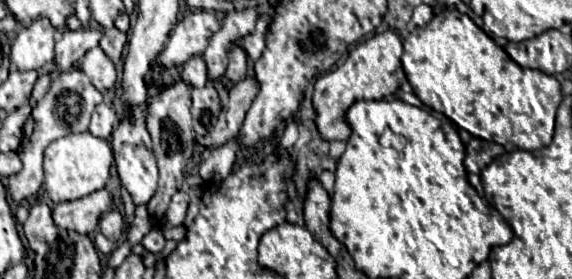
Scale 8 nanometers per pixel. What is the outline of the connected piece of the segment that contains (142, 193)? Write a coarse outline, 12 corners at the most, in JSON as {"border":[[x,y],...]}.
{"border":[[147,106],[133,126],[111,136],[121,184],[135,204],[157,190],[157,164],[145,128]]}

